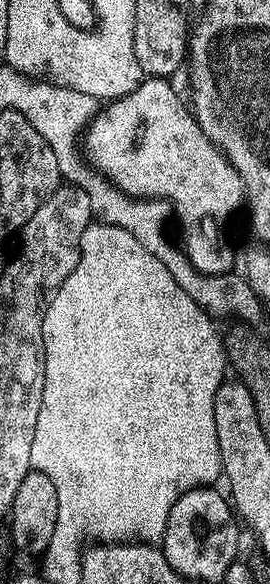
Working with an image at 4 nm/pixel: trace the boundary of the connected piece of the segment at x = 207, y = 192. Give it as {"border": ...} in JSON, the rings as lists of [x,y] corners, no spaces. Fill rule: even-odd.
{"border":[[[151,77],[141,78],[138,89],[134,89],[128,95],[122,95],[119,99],[113,99],[107,104],[108,107],[103,108],[102,113],[97,113],[93,117],[92,122],[88,124],[82,136],[82,151],[86,156],[87,162],[93,168],[98,169],[99,174],[103,175],[109,183],[115,185],[119,191],[123,191],[126,195],[139,197],[142,199],[162,199],[169,207],[172,208],[174,223],[180,226],[180,235],[178,234],[178,242],[183,247],[186,257],[190,257],[190,261],[194,265],[194,269],[198,269],[203,275],[227,275],[233,270],[232,262],[236,259],[236,251],[232,248],[230,240],[224,236],[224,230],[228,227],[228,218],[235,213],[236,210],[245,206],[244,198],[244,182],[242,177],[238,177],[238,173],[234,169],[234,165],[228,158],[209,141],[206,133],[202,133],[202,129],[198,125],[196,116],[189,104],[171,87],[168,79],[153,79]]]}

